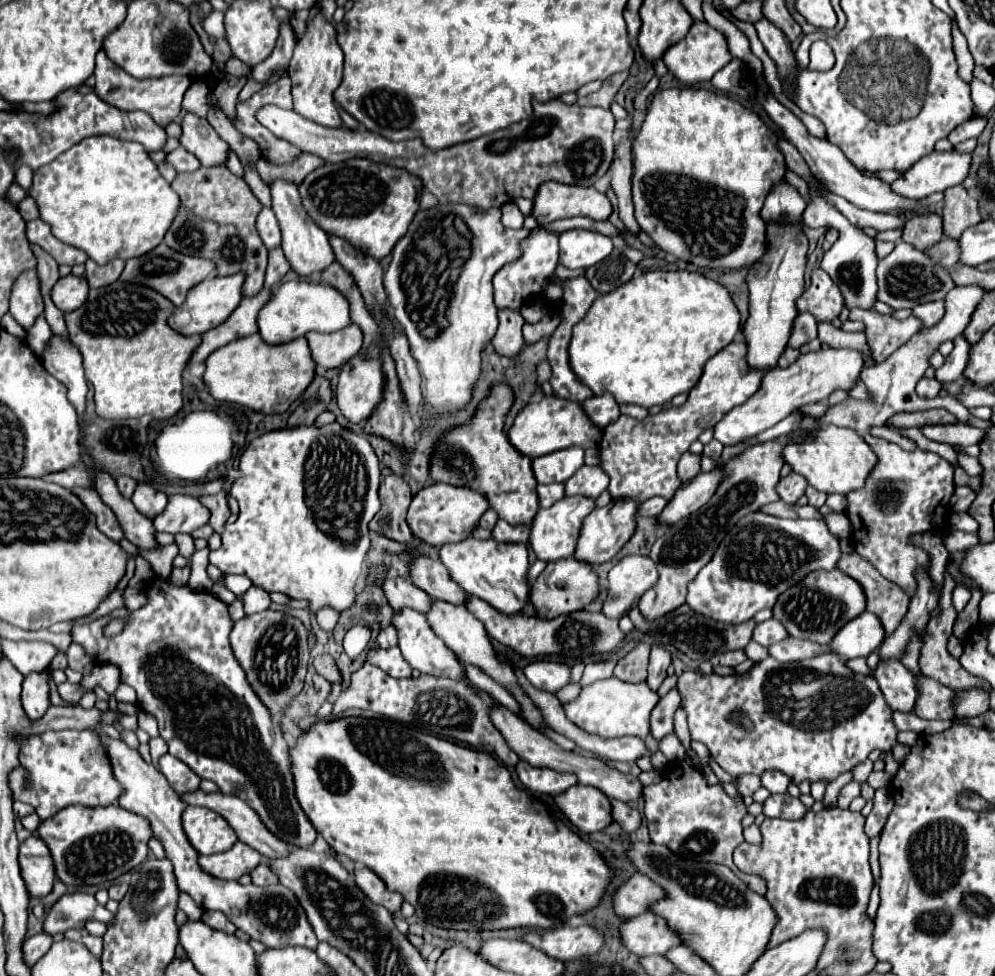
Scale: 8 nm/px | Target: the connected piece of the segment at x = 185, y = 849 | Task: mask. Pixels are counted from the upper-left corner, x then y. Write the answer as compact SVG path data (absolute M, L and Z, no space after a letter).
M90 728L90 730L98 736L100 744L106 748L106 756L110 756L110 766L114 768L114 778L124 786L124 792L118 798L118 804L124 810L130 810L130 812L140 814L150 820L154 836L162 840L166 856L174 866L178 886L186 894L192 896L196 906L200 906L202 910L224 912L236 924L236 928L240 928L250 938L262 942L268 948L304 946L304 948L316 950L318 940L314 936L314 930L310 928L310 922L306 920L306 914L304 914L302 906L298 904L296 896L288 888L284 888L282 884L274 884L274 886L266 886L266 888L258 888L254 884L242 886L234 880L218 880L218 878L202 872L196 862L198 852L194 852L194 848L186 840L186 834L182 828L180 816L182 816L182 810L186 808L186 804L170 788L166 776L162 776L162 772L158 772L156 766L146 764L142 760L142 756L138 754L138 750L126 746L122 740L108 738L108 736L100 734L96 728Z

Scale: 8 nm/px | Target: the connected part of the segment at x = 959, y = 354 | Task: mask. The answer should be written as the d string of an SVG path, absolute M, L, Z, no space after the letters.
M958 336L954 340L952 354L946 358L944 366L936 370L936 376L934 378L940 384L948 384L948 382L954 382L954 380L962 378L962 372L966 368L966 358L968 358L968 342L962 336Z

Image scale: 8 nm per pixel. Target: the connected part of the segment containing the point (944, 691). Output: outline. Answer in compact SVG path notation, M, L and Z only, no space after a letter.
M924 676L922 680L918 680L916 688L918 688L918 698L914 704L914 714L918 718L926 718L926 720L952 720L954 718L954 712L952 712L954 690Z

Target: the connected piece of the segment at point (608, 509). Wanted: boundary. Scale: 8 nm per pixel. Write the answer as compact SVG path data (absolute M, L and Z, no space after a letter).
M614 500L604 508L596 508L584 520L582 534L580 534L574 558L584 560L592 566L598 566L602 562L612 560L620 552L620 548L632 538L632 534L636 530L636 518L634 518L636 512L638 512L638 502L636 500Z

